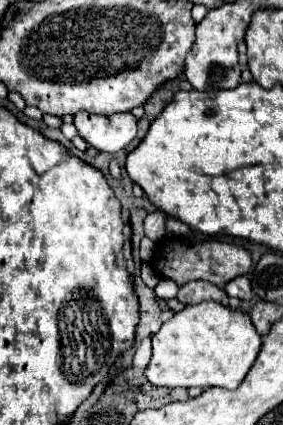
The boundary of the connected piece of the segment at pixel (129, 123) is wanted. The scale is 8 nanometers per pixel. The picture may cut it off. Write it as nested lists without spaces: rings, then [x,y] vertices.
[[[76,112],[74,126],[78,134],[102,152],[118,152],[136,138],[138,120],[130,112],[100,116],[92,112]]]

